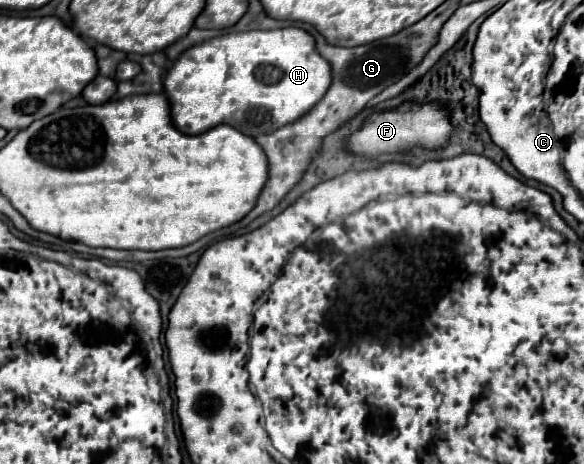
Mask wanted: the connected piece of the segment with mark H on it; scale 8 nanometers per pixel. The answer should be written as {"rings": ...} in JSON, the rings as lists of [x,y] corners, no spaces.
{"rings":[[[283,27],[269,31],[237,31],[225,33],[183,51],[167,69],[163,79],[165,97],[171,101],[171,121],[185,135],[199,135],[207,129],[227,123],[249,137],[269,133],[293,123],[307,113],[329,89],[331,67],[315,51],[315,39],[299,27]]]}

